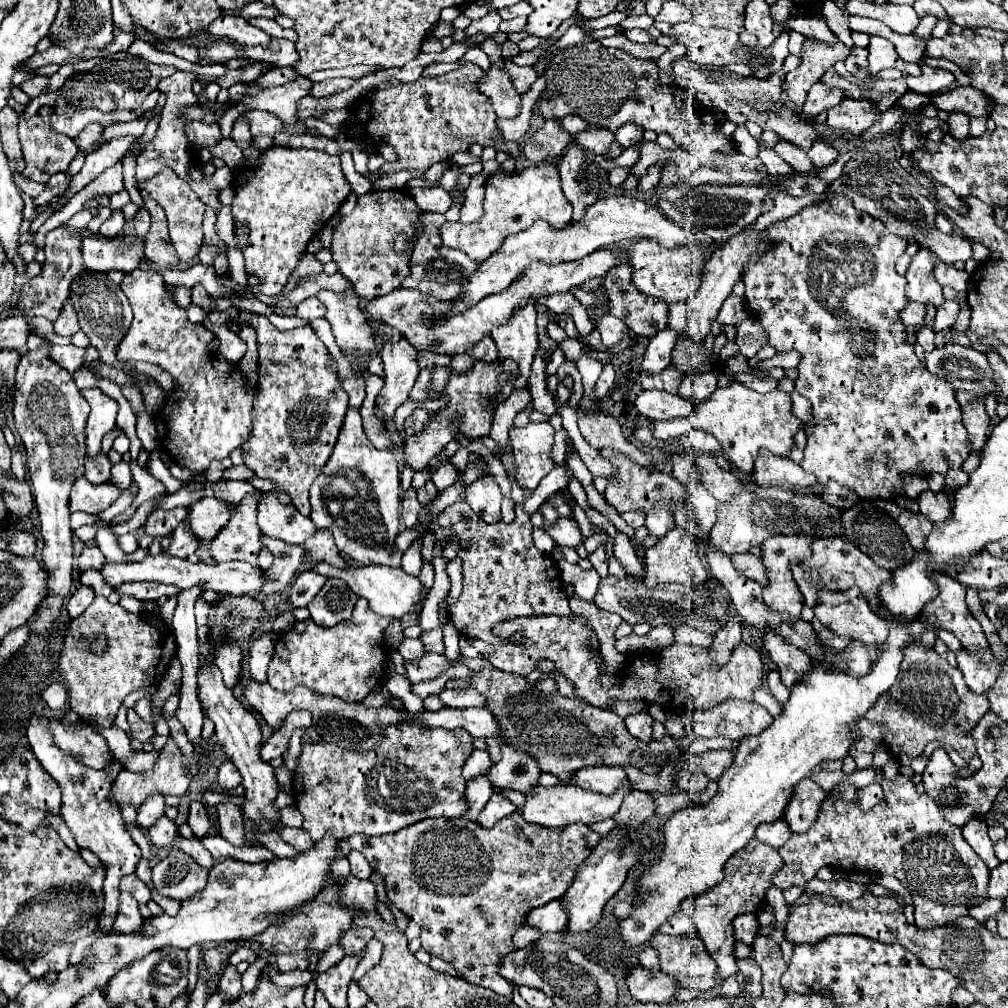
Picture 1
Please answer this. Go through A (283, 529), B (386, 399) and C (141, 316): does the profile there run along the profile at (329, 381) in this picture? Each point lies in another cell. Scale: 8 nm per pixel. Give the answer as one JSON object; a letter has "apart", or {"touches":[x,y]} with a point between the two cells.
{"A":{"touches":[299,511]},"B":"apart","C":{"touches":[251,421]}}

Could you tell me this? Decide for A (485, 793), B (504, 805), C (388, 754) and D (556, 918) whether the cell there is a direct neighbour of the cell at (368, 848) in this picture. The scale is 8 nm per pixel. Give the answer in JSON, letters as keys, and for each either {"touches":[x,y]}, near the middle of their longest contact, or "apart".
{"A":{"touches":[468,819]},"B":{"touches":[496,820]},"C":{"touches":[403,828]},"D":{"touches":[538,906]}}

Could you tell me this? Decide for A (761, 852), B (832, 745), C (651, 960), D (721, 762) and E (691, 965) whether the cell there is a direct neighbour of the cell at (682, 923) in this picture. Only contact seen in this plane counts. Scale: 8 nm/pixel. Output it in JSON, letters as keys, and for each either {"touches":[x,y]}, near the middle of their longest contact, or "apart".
{"A":{"touches":[693,917]},"B":{"touches":[675,911]},"C":"apart","D":"apart","E":{"touches":[677,936]}}

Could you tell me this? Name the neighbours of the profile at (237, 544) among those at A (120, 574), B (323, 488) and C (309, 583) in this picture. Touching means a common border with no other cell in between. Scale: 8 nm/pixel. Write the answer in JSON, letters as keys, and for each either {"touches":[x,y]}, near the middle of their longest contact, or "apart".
{"A":{"touches":[235,560]},"B":"apart","C":"apart"}

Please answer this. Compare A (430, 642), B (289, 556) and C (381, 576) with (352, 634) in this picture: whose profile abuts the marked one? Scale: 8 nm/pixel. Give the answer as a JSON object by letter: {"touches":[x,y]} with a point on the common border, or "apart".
{"A":"apart","B":"apart","C":{"touches":[373,609]}}

